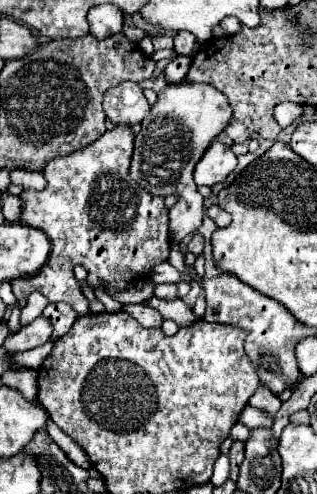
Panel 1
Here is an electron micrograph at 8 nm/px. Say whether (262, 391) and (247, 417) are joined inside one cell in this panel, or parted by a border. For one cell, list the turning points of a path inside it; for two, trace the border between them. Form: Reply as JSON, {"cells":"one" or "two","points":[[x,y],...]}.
{"cells":"two","points":[[248,405],[266,411],[267,415],[273,417]]}

